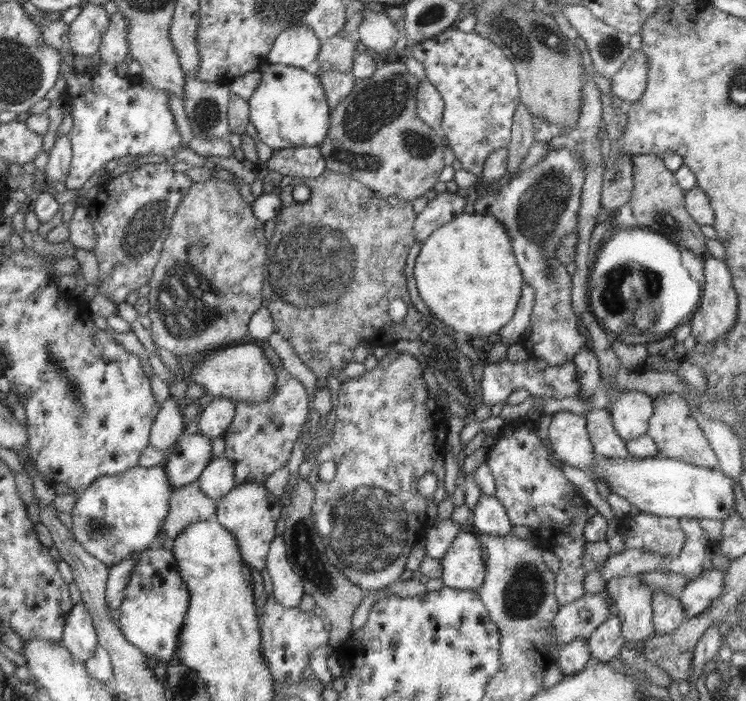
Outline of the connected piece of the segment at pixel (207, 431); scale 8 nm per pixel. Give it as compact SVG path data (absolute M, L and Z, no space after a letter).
M214 397L198 415L197 432L212 439L222 436L234 418L236 403L232 398Z

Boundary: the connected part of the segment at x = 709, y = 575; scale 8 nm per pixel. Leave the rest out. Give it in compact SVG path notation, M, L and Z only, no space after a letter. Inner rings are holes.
M716 569L703 570L699 577L688 581L679 595L686 618L704 612L721 594L724 585L724 574Z

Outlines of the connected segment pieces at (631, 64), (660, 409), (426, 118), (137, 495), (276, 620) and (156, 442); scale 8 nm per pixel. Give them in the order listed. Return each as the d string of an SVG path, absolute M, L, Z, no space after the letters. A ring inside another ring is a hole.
M639 50L624 61L620 71L612 77L611 95L624 100L623 107L635 103L644 95L647 86L648 63Z
M663 392L653 397L653 413L648 419L647 435L652 438L661 455L694 466L721 470L719 458L708 444L702 429L691 415L689 405L683 396L673 392Z
M427 80L418 84L416 92L416 112L418 116L433 129L439 131L444 112L444 101L436 87Z
M160 464L150 468L136 465L125 473L96 478L90 488L80 492L80 498L72 509L72 535L84 550L106 567L112 568L132 555L147 550L158 540L158 532L166 522L170 509L170 496L174 487L170 485L165 468Z
M271 597L266 601L262 607L262 616L259 617L261 652L274 681L297 683L302 680L302 671L308 666L310 652L320 646L330 646L329 633L324 628L325 622L325 618L317 616L313 611L305 612L296 606L282 606Z
M169 396L160 404L161 407L154 417L149 434L149 445L160 452L165 453L185 433L182 410L178 407L179 402L172 401Z

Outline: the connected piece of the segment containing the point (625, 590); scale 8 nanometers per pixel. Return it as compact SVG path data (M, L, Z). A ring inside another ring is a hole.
M640 575L611 578L605 590L614 601L613 613L622 623L622 637L627 642L643 642L654 635L653 590L642 584Z

